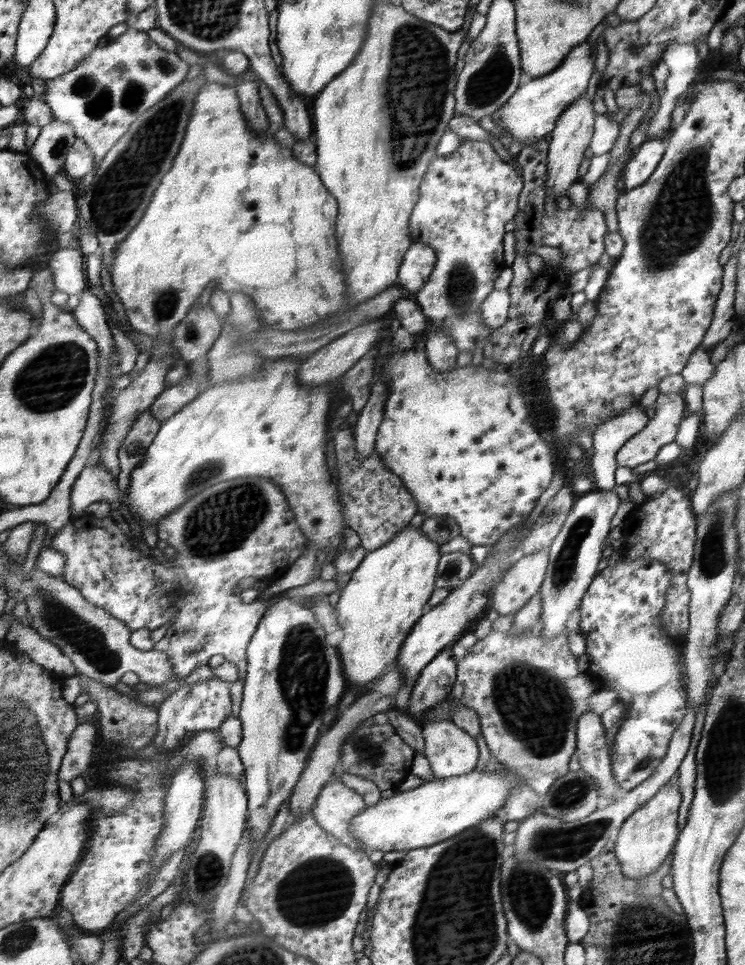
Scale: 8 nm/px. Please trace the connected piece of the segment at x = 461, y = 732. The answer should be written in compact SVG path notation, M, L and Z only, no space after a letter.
M449 719L422 726L425 756L436 779L456 777L474 771L478 762L476 738Z

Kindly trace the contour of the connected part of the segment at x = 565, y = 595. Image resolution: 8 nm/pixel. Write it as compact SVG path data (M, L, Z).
M614 490L584 493L582 498L578 498L571 506L560 532L552 541L549 548L550 562L543 586L539 590L542 601L541 622L543 622L541 635L547 640L558 636L561 632L569 632L566 622L572 612L579 608L582 597L597 574L596 567L606 553L602 543L609 537L610 522L620 503L621 499Z

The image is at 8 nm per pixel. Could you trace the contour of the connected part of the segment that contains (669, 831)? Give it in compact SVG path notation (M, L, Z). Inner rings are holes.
M668 782L650 801L624 821L619 830L619 836L615 840L614 849L615 857L619 859L624 876L638 879L648 876L655 872L664 862L664 858L672 852L672 848L675 848L676 836L678 836L676 820L679 820L678 806L681 804L682 791L678 790L676 783Z

